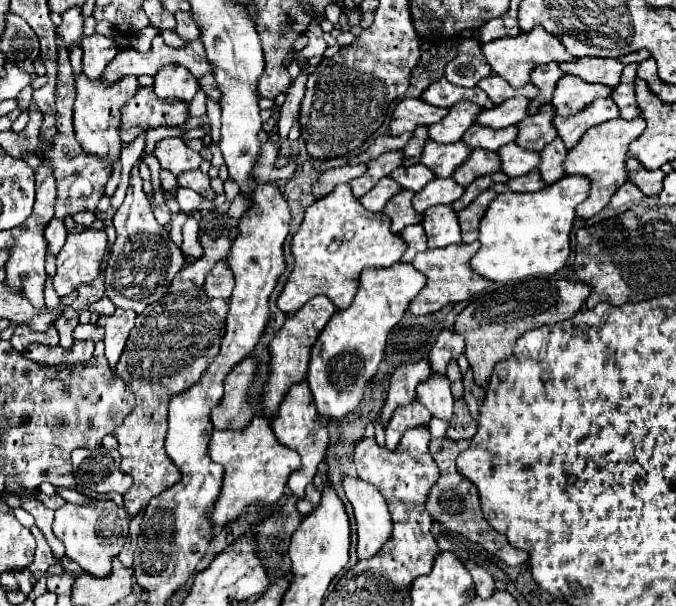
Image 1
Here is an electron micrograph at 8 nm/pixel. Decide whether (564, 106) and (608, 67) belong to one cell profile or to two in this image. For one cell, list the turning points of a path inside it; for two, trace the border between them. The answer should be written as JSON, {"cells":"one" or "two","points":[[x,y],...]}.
{"cells":"two","points":[[564,75],[571,75],[591,84],[604,84],[612,89]]}

